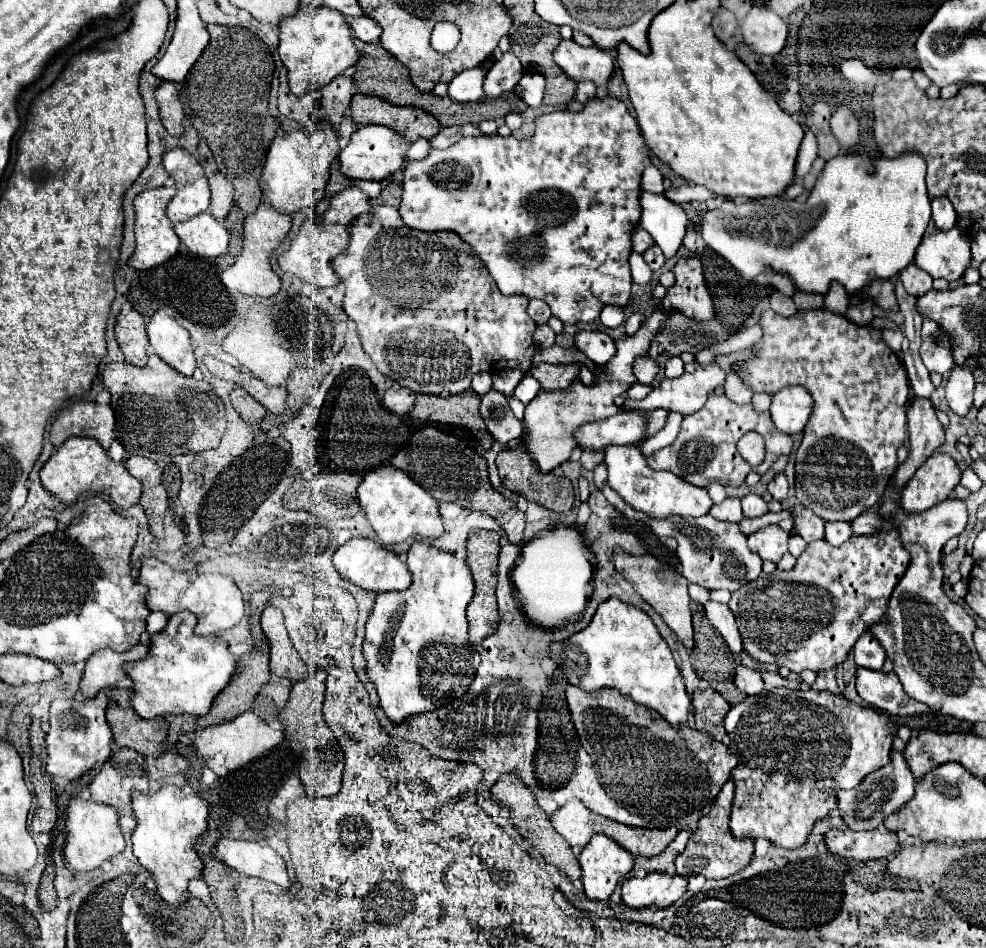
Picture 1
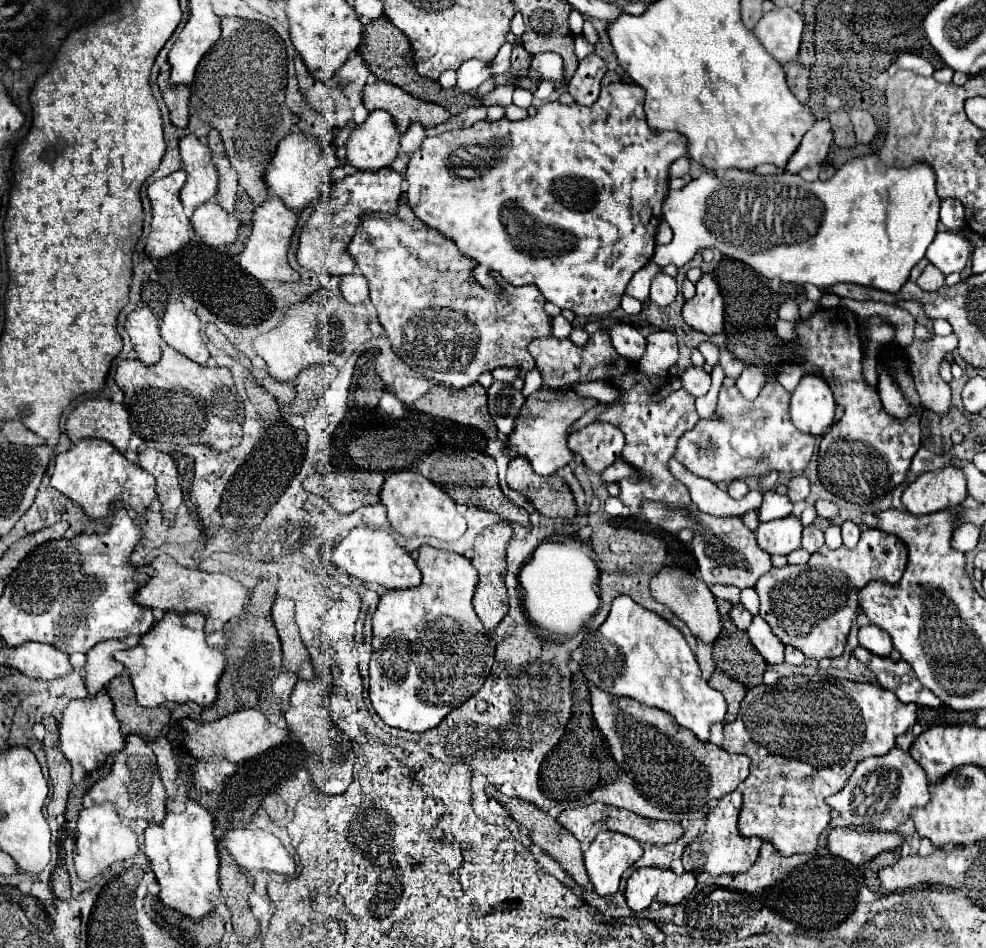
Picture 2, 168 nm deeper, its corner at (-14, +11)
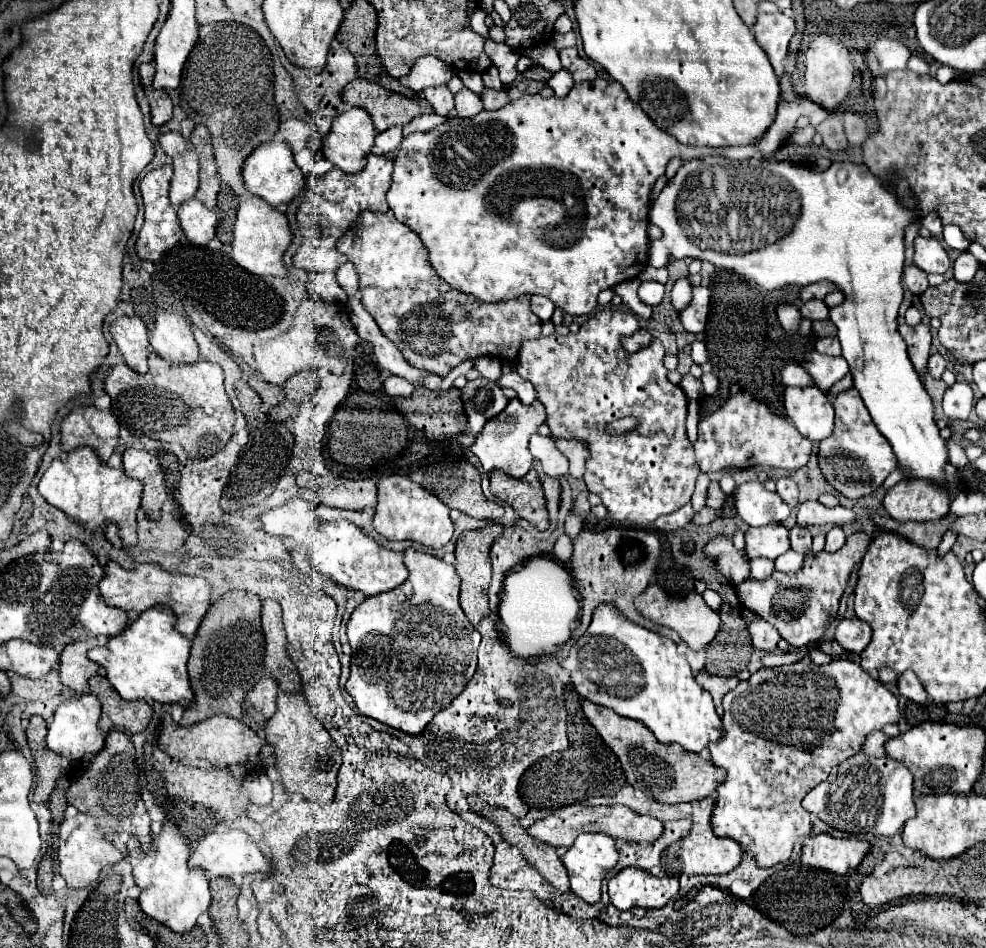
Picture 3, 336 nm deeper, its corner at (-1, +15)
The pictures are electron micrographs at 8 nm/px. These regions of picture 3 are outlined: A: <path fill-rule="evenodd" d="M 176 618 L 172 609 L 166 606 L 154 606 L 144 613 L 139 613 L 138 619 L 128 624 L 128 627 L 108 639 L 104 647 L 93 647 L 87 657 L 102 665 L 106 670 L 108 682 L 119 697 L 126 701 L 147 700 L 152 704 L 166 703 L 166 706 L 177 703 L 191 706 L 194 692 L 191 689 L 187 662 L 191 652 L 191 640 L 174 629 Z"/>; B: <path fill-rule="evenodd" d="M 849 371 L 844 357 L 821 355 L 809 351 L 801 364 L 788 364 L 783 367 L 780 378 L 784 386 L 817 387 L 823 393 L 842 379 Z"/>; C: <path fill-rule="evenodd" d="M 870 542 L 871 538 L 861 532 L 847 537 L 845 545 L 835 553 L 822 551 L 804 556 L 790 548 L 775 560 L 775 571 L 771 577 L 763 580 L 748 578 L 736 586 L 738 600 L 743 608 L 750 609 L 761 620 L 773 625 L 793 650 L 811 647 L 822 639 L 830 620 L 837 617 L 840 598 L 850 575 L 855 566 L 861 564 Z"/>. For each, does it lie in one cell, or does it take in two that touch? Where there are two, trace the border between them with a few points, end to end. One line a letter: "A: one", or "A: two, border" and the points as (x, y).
A: one
B: two, border (801, 364), (809, 375), (817, 386)
C: two, border (805, 556), (801, 568), (795, 572), (775, 570)

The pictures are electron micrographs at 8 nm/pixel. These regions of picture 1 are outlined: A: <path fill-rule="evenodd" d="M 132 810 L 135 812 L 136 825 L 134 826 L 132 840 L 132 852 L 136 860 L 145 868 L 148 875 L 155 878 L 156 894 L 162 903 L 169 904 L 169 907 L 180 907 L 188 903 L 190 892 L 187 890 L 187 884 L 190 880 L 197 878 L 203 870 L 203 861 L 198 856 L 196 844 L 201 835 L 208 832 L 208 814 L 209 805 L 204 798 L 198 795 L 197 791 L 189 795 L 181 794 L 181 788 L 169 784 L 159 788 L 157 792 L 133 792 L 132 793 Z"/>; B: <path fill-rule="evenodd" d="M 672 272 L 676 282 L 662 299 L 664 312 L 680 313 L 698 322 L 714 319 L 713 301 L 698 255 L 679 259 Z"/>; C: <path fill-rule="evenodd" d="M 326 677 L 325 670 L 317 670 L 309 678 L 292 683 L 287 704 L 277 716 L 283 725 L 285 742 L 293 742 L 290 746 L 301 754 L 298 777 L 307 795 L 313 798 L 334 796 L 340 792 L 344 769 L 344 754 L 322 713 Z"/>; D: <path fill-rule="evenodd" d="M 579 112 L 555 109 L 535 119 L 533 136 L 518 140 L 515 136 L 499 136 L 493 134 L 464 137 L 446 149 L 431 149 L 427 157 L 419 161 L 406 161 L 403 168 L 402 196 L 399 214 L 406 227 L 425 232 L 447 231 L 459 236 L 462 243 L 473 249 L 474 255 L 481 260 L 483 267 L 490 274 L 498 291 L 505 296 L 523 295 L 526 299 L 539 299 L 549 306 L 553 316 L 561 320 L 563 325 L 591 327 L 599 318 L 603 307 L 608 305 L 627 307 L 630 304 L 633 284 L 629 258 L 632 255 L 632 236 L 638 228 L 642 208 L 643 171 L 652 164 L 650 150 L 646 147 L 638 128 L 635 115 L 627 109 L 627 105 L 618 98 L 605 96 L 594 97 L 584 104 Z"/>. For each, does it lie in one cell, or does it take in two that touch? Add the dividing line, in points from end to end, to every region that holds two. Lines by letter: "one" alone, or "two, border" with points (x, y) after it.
A: one
B: one
C: one
D: one

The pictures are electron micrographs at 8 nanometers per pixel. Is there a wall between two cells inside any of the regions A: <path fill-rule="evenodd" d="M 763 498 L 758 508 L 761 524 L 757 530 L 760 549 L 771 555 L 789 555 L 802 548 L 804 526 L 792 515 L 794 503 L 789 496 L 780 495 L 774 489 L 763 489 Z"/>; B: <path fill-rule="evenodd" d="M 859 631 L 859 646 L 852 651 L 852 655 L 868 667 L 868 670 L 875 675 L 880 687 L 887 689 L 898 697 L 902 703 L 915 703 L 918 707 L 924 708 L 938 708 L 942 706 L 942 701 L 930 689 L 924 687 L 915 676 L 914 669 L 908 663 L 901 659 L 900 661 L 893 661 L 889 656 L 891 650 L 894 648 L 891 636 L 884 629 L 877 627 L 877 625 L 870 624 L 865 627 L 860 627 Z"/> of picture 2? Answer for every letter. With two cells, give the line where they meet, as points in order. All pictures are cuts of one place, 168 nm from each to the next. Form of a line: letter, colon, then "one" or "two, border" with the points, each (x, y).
A: two, border (791, 515), (776, 518), (761, 522)
B: two, border (859, 646), (881, 656), (887, 656)

